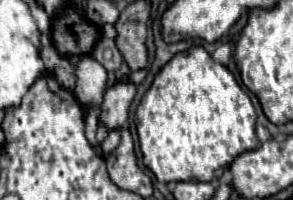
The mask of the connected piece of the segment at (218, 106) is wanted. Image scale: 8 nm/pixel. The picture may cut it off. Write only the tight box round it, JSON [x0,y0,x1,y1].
[135,46,257,184]

